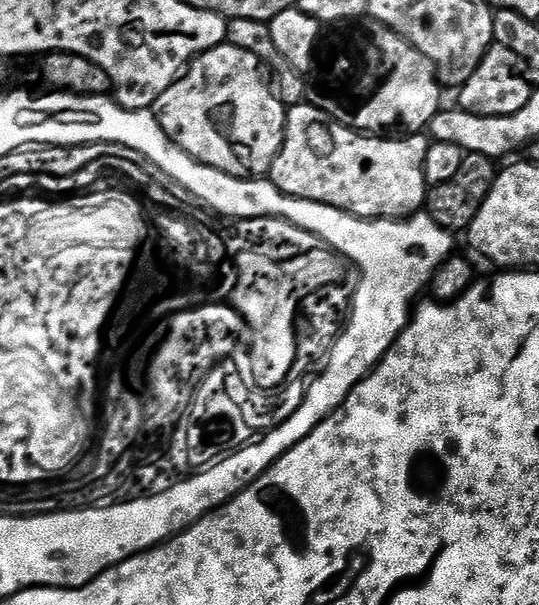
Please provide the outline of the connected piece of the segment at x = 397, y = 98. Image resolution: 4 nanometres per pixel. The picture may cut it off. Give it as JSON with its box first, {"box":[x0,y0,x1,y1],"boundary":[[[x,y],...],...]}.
{"box":[356,18,442,137],"boundary":[[[364,18],[364,31],[372,31],[376,35],[376,43],[384,47],[384,55],[396,63],[396,75],[388,79],[388,87],[356,115],[356,131],[373,137],[400,137],[405,133],[420,133],[427,128],[429,121],[442,109],[440,91],[442,84],[425,55],[418,53],[398,33],[384,27],[378,21]]]}

